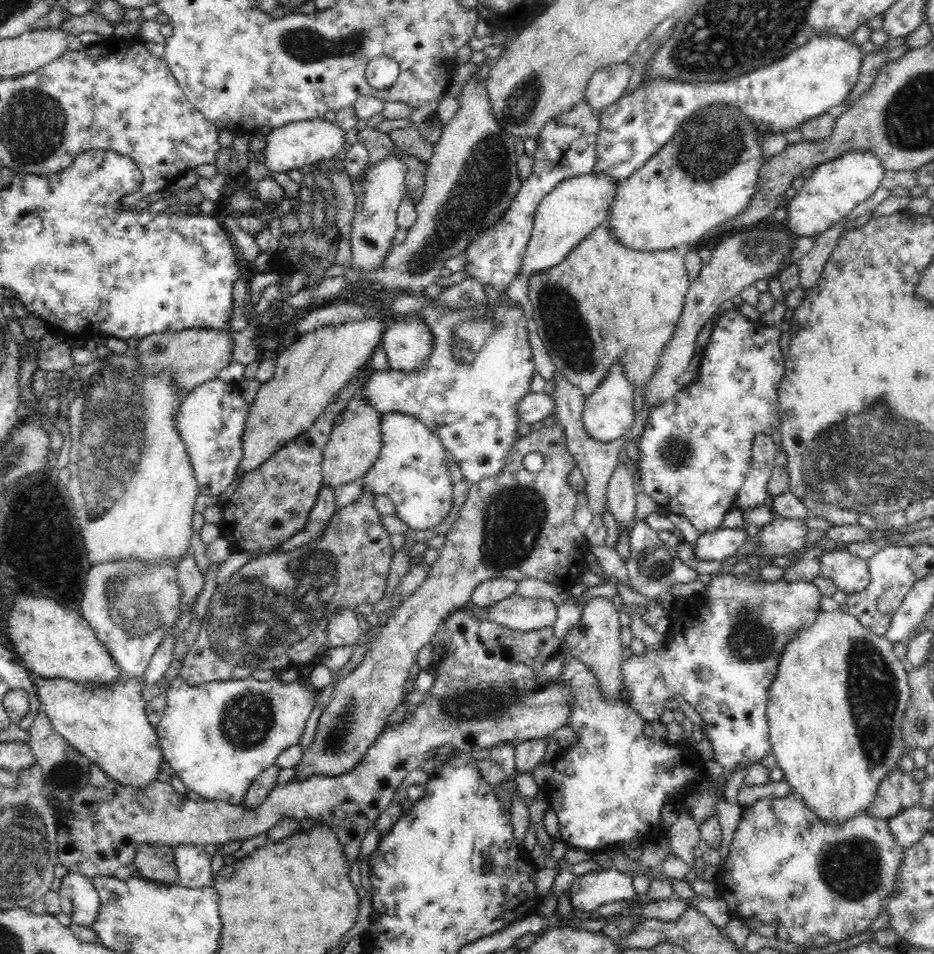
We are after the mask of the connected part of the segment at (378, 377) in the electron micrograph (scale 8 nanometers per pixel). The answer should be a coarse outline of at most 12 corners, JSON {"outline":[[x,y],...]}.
{"outline":[[427,298],[412,372],[373,371],[378,413],[414,416],[469,485],[521,439],[535,371],[522,307]]}

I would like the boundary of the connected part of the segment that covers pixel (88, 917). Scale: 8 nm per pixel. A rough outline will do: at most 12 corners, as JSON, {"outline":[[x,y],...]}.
{"outline":[[92,877],[61,878],[61,912],[93,929],[101,899]]}

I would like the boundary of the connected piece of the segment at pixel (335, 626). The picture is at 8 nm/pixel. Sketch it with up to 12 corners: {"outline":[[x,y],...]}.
{"outline":[[338,609],[329,620],[328,646],[360,638],[357,612]]}

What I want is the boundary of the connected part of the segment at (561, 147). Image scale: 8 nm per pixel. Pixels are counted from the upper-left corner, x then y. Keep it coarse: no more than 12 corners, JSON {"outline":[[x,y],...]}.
{"outline":[[580,100],[542,126],[532,174],[465,250],[498,294],[521,270],[538,204],[597,163],[600,112]]}

